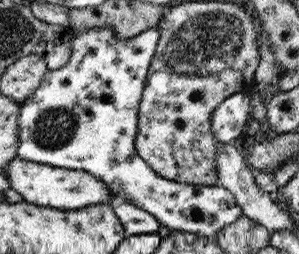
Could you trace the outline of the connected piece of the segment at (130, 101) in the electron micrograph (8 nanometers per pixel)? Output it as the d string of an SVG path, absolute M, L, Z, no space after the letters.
M159 23L131 40L118 38L111 26L73 32L69 63L49 70L40 87L20 102L19 156L25 161L92 173L108 185L116 203L131 202L147 210L171 231L215 236L242 216L233 193L221 185L194 186L158 176L135 149L139 105L159 35Z

